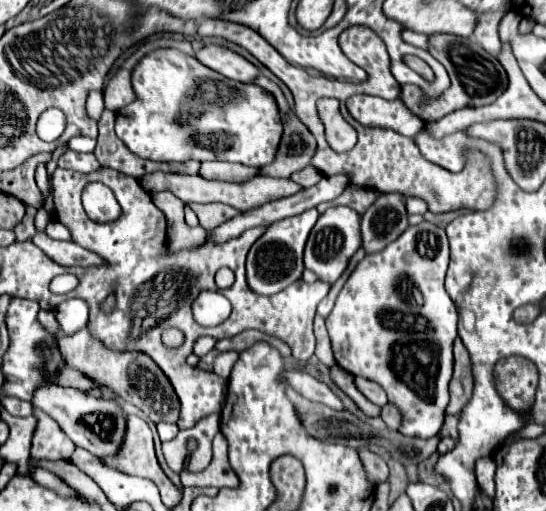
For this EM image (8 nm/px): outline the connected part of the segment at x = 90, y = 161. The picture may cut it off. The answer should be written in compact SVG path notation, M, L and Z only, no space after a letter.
M74 150L64 152L58 158L58 166L68 168L68 170L76 170L76 172L84 172L84 174L90 174L100 168L94 154L82 154L82 152L74 152Z

